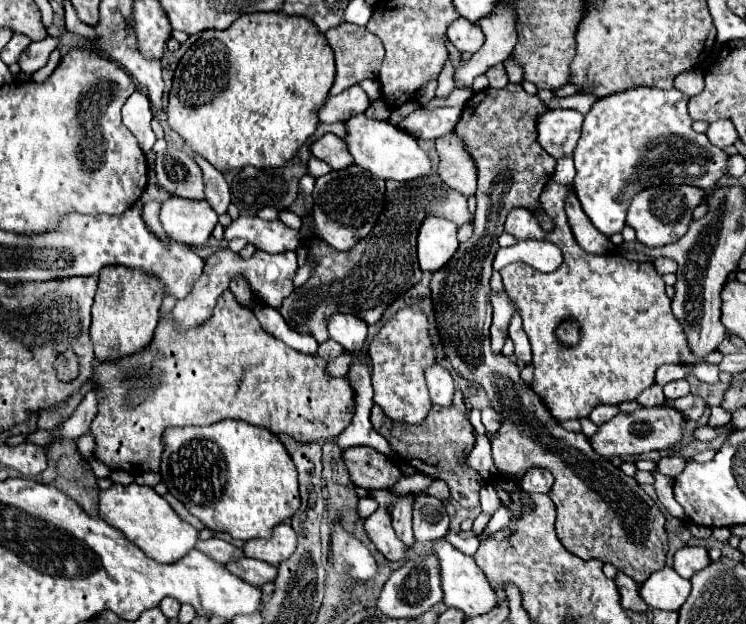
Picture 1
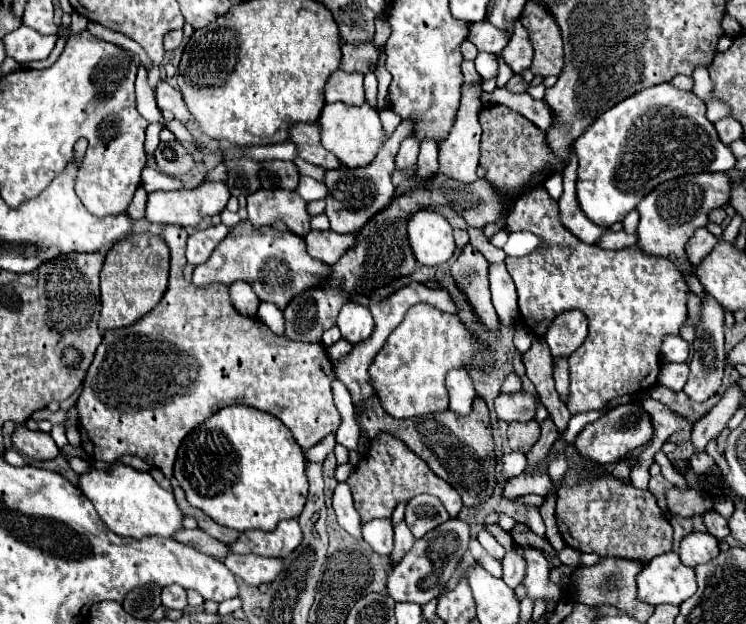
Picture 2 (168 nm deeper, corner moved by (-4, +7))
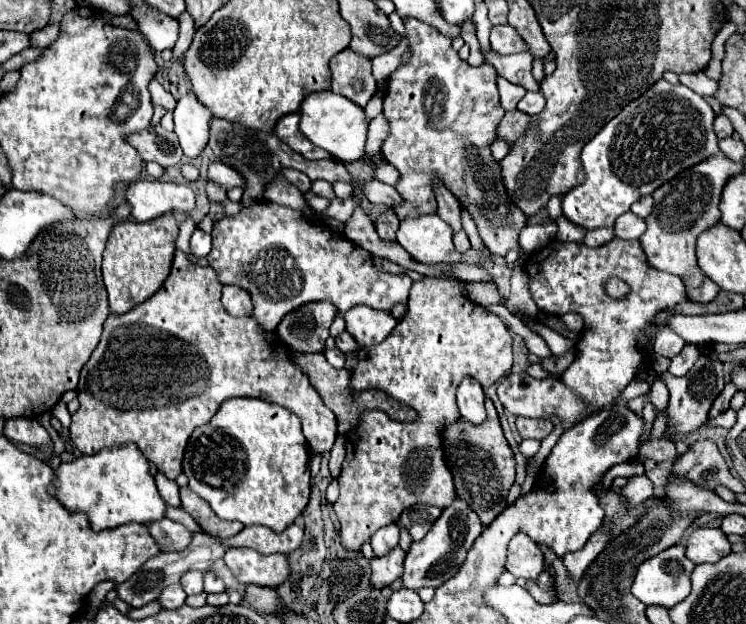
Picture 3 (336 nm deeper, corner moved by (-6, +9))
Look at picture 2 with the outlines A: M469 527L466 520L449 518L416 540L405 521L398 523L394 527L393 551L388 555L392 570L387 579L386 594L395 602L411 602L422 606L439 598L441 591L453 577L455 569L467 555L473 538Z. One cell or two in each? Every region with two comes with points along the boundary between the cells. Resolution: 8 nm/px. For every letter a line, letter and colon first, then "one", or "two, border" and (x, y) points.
A: two, border (416, 540), (398, 563), (392, 566)

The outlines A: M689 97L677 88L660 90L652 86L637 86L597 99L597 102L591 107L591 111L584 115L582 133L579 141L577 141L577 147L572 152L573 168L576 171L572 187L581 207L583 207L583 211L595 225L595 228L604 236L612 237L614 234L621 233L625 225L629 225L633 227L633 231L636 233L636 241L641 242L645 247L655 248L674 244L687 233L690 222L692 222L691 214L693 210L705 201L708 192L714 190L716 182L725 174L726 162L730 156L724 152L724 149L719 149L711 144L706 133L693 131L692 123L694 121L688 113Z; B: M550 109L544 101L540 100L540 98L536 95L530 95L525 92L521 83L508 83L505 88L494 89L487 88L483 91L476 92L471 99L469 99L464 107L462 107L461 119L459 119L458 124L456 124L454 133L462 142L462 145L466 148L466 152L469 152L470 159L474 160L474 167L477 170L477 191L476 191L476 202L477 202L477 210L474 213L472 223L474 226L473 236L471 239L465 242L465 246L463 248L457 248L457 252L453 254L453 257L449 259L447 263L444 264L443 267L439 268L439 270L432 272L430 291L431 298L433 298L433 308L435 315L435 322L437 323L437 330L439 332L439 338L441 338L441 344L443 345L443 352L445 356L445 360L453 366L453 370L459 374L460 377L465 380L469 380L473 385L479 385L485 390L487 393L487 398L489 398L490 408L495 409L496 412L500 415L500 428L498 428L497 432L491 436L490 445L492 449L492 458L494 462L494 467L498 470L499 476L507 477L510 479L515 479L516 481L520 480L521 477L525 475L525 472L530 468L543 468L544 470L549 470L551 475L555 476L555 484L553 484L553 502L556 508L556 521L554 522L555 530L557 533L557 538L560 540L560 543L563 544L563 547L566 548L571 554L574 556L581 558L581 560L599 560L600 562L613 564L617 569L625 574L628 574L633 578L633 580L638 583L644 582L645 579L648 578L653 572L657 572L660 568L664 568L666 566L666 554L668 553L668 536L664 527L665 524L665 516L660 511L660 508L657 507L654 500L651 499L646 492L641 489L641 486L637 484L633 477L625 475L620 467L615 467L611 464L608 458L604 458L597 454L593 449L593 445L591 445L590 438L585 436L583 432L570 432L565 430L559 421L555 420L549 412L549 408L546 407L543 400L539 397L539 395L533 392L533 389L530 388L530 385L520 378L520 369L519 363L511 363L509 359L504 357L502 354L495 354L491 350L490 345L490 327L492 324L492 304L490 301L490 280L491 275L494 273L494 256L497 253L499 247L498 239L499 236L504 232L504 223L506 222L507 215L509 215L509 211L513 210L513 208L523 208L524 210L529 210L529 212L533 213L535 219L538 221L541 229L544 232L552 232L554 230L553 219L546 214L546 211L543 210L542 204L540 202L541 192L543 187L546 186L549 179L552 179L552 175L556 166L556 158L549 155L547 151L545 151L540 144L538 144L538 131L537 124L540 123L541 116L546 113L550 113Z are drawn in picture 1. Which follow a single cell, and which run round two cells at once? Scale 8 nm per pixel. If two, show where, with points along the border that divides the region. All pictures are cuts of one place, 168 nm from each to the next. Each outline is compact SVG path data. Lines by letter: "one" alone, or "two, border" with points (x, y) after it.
A: two, border (707, 193), (700, 187), (687, 184), (647, 186), (628, 203), (626, 224)
B: one

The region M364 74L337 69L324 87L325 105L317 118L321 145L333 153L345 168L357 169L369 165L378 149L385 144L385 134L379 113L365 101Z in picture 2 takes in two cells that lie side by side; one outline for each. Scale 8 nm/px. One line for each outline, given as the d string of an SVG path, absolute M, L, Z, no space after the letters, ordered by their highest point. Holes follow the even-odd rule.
M337 69L331 73L323 94L327 103L346 103L347 105L361 106L366 103L364 89L364 74L347 73Z
M325 102L316 125L320 130L321 145L326 151L333 153L340 164L348 169L357 169L369 165L378 149L385 144L385 134L380 123L379 113L367 103L354 106L340 102Z

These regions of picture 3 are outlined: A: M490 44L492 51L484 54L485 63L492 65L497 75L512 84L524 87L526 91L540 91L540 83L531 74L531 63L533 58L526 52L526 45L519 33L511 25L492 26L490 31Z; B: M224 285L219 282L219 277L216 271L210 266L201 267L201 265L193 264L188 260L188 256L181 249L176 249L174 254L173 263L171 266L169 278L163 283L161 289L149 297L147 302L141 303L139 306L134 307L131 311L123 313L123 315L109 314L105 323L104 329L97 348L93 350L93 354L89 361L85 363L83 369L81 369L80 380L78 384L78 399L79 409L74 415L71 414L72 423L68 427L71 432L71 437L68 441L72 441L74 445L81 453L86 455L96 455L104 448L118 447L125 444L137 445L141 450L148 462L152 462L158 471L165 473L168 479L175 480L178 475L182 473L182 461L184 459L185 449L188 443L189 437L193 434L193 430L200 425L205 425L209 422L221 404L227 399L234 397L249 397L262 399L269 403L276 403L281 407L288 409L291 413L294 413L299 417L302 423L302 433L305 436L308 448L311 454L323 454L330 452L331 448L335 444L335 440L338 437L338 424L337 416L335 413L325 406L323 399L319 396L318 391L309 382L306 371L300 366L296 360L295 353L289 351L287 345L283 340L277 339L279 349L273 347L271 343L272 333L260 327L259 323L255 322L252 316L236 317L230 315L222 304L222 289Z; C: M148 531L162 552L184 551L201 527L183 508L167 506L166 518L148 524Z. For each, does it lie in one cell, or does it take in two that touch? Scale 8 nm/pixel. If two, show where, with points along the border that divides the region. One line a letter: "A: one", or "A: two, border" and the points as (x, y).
A: two, border (492, 51), (504, 55), (514, 52), (525, 52)
B: one
C: two, border (166, 518), (181, 522), (193, 533)

